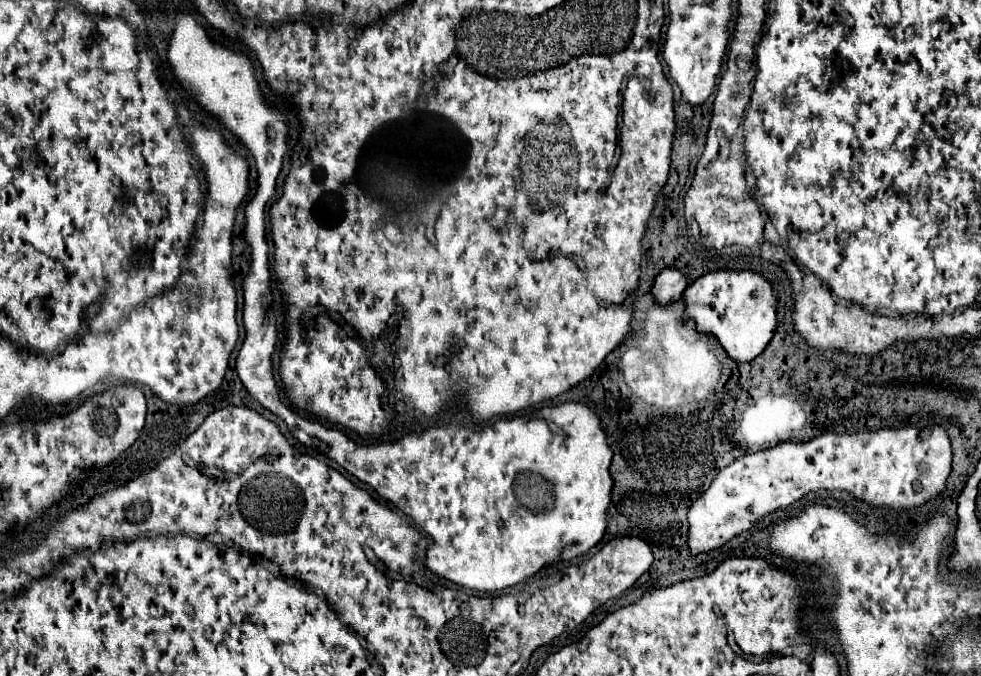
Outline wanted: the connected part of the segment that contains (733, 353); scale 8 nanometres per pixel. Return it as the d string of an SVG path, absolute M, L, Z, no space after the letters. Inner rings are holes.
M753 270L709 272L685 290L685 316L697 324L699 332L713 334L725 352L737 362L751 362L771 342L777 328L777 296L773 284Z

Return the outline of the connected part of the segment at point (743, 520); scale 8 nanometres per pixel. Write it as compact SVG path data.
M939 424L929 426L923 430L917 426L893 426L893 428L879 428L879 430L863 430L863 432L827 432L807 442L781 442L769 450L761 450L755 454L747 454L735 460L731 466L723 468L715 480L711 482L709 490L689 508L689 550L691 554L711 552L713 548L725 544L735 534L741 534L751 528L761 516L775 512L777 508L789 506L795 500L803 498L807 492L833 488L833 490L847 490L855 498L869 502L873 506L889 506L889 508L909 508L925 504L927 500L935 498L943 488L945 480L951 472L951 440L947 430Z

